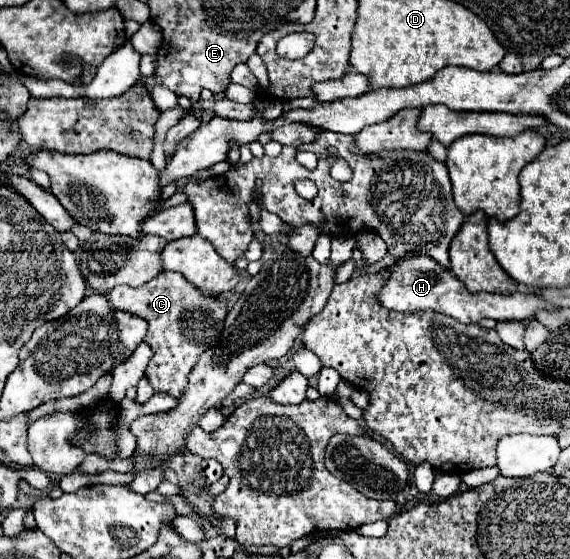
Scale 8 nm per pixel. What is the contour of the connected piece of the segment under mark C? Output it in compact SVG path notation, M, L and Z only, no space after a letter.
M170 271L158 273L158 277L150 279L142 287L118 285L108 293L108 297L114 309L126 309L148 321L150 339L146 339L146 343L154 349L154 357L146 369L148 381L156 393L180 397L186 389L188 375L198 361L198 355L206 351L206 347L214 345L222 333L220 323L224 323L226 317L226 303L218 297L202 295L198 289L190 287L182 275Z

